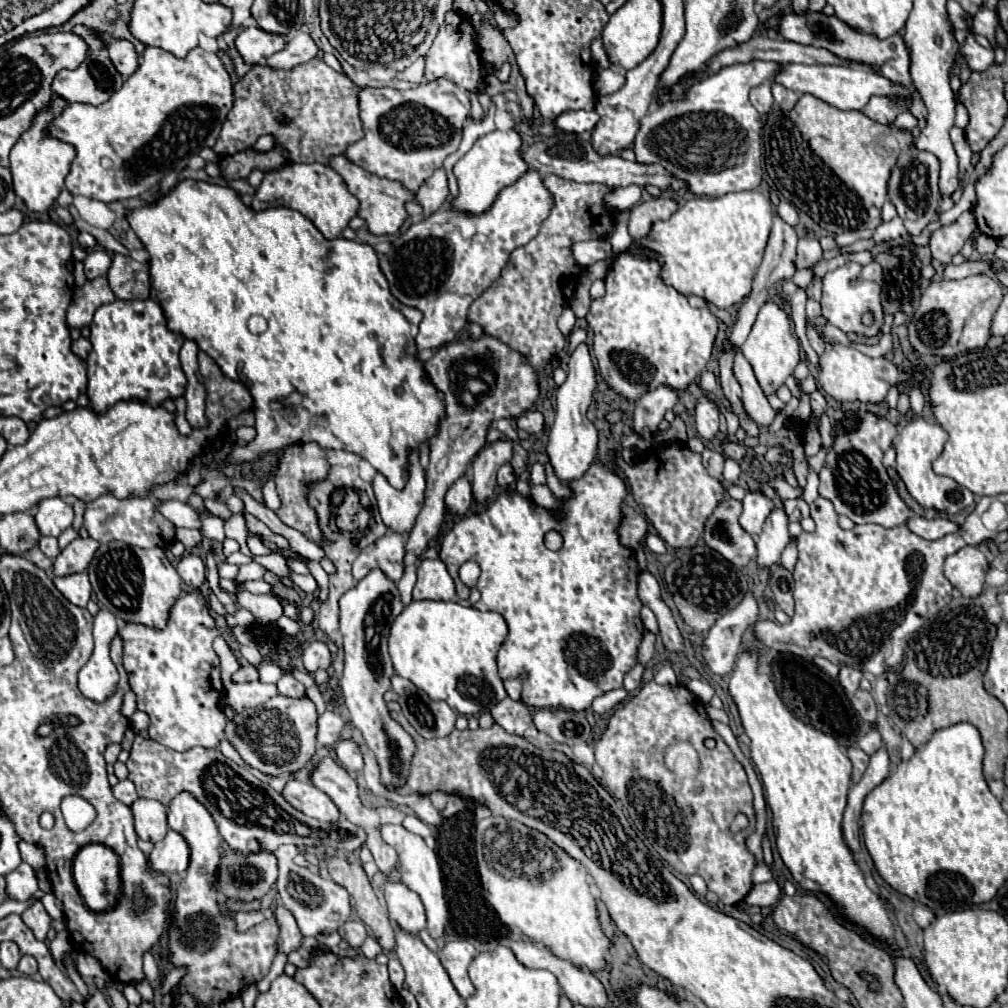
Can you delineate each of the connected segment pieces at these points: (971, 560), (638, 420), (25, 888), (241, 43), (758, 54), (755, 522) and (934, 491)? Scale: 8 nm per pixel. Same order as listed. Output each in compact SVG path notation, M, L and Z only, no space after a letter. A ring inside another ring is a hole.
M966 546L956 554L948 556L944 564L944 576L966 598L974 598L982 592L986 570L988 570L988 560L974 546Z
M660 386L652 392L646 392L634 408L632 428L642 440L650 440L658 432L658 424L664 418L666 408L672 408L678 400L678 392L670 390L668 386Z
M22 862L16 870L6 874L6 890L12 900L26 902L32 898L32 894L38 890L38 880L34 874L34 868L26 862Z
M250 26L242 30L242 34L236 38L238 52L250 64L262 64L264 58L270 58L272 54L280 52L284 46L286 46L284 34L270 34L260 26Z
M754 36L746 44L738 48L730 48L714 56L708 64L706 74L718 72L722 66L736 64L736 62L750 62L754 58L760 60L774 60L780 64L790 64L790 62L800 62L800 64L844 64L844 66L856 66L858 62L850 62L846 58L836 56L834 52L826 48L816 48L816 46L806 46L798 42L790 42L784 38L770 38L770 36Z
M748 492L742 504L744 504L744 510L740 516L740 526L750 536L758 536L762 532L762 522L766 522L766 514L770 514L774 504L772 500L756 492Z
M912 418L912 420L908 420L908 424L902 426L898 440L894 442L896 444L896 472L904 480L906 488L908 488L908 494L922 508L934 508L942 516L954 518L964 508L968 508L968 506L974 504L974 494L968 488L964 488L958 482L954 482L952 478L934 474L932 462L942 454L946 440L948 440L948 434L938 424L928 422L924 418Z

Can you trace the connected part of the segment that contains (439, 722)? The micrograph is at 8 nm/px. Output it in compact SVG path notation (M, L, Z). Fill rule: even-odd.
M398 674L392 676L392 690L398 694L402 714L420 736L442 738L454 730L456 714L446 702L432 700L424 690L418 690L418 686Z

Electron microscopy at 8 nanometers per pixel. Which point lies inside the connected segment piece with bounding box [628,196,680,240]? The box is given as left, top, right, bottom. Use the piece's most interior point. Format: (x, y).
(643, 215)

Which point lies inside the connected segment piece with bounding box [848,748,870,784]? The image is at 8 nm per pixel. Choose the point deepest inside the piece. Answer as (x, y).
(859, 759)

